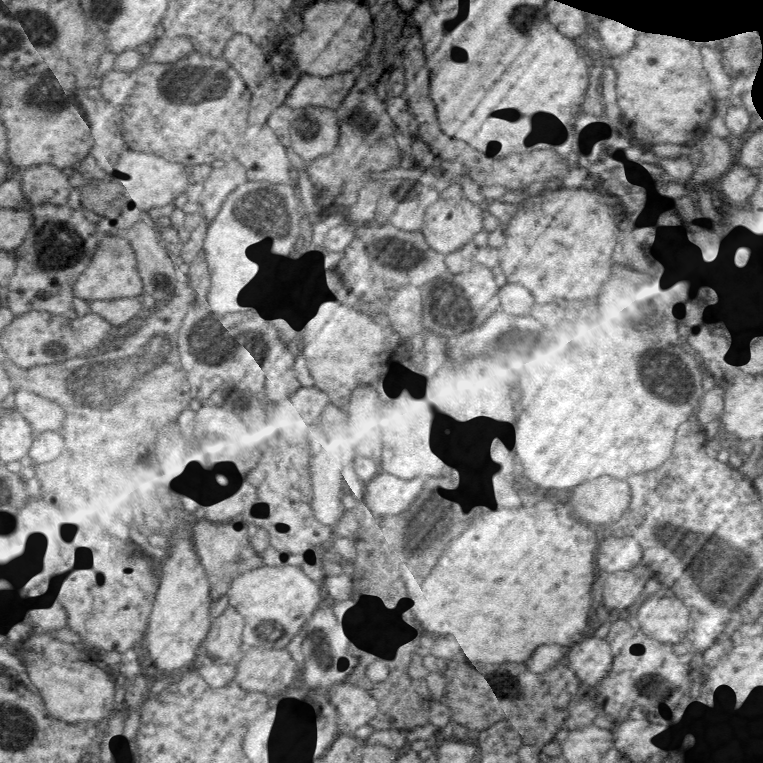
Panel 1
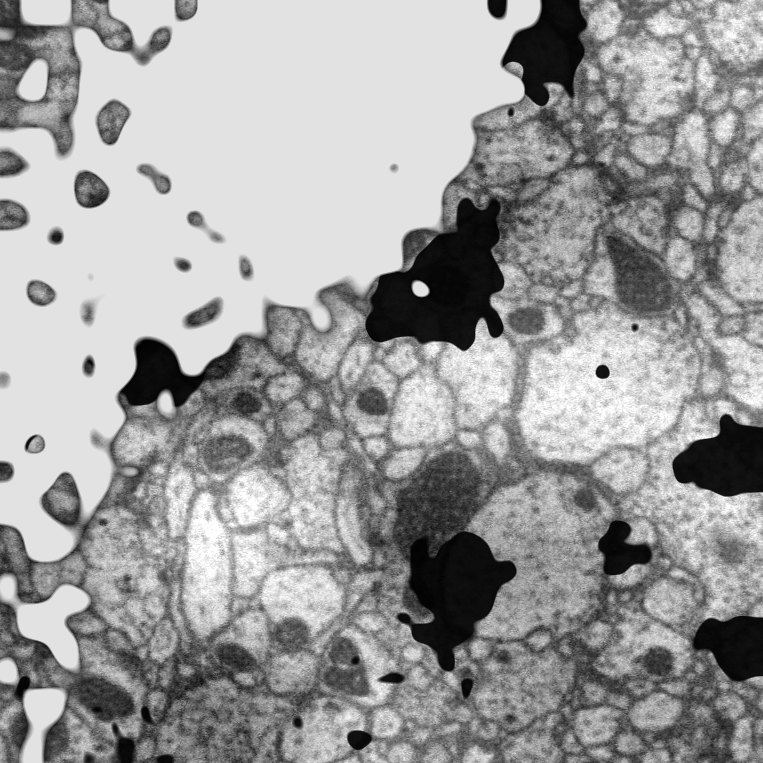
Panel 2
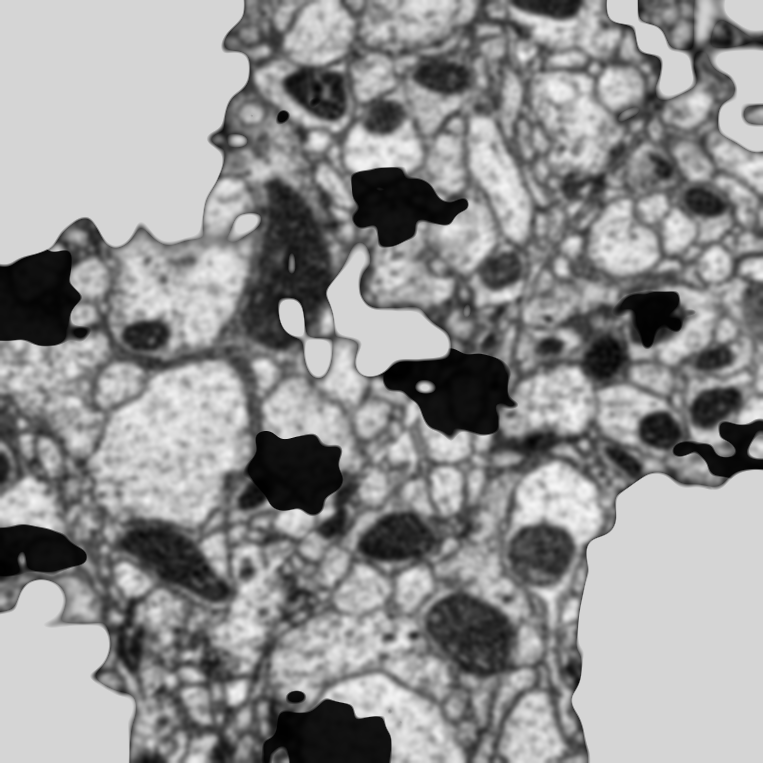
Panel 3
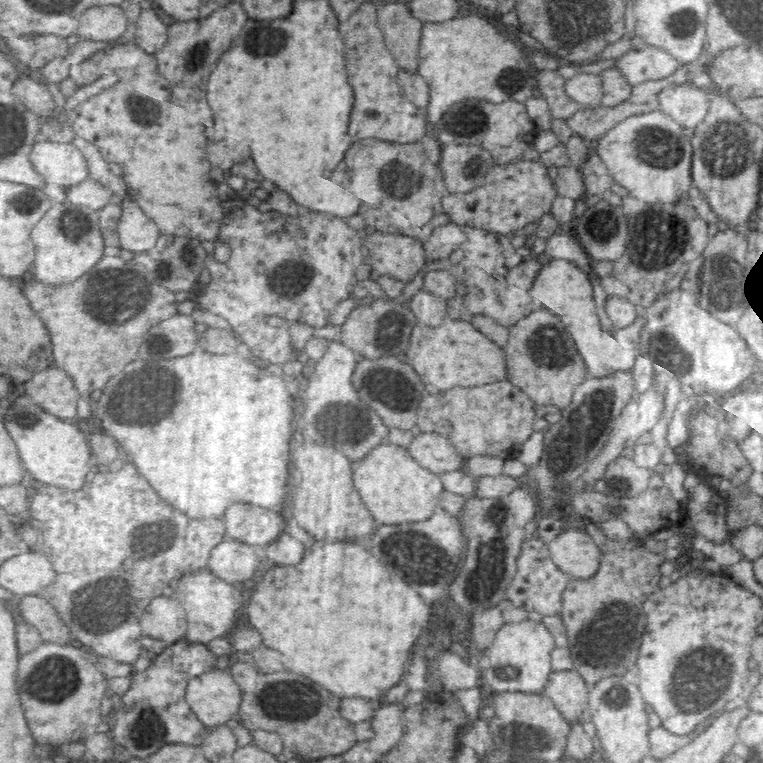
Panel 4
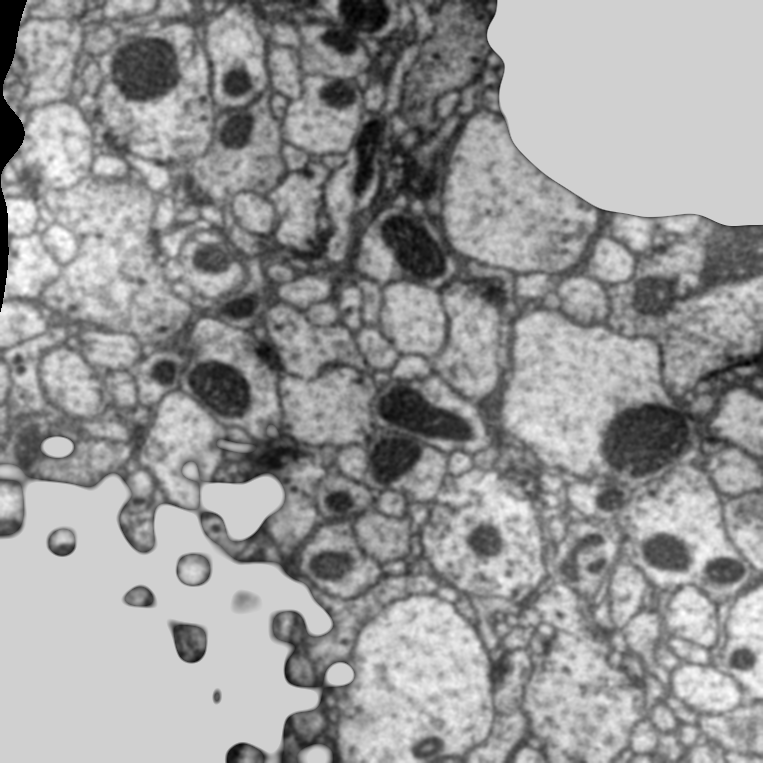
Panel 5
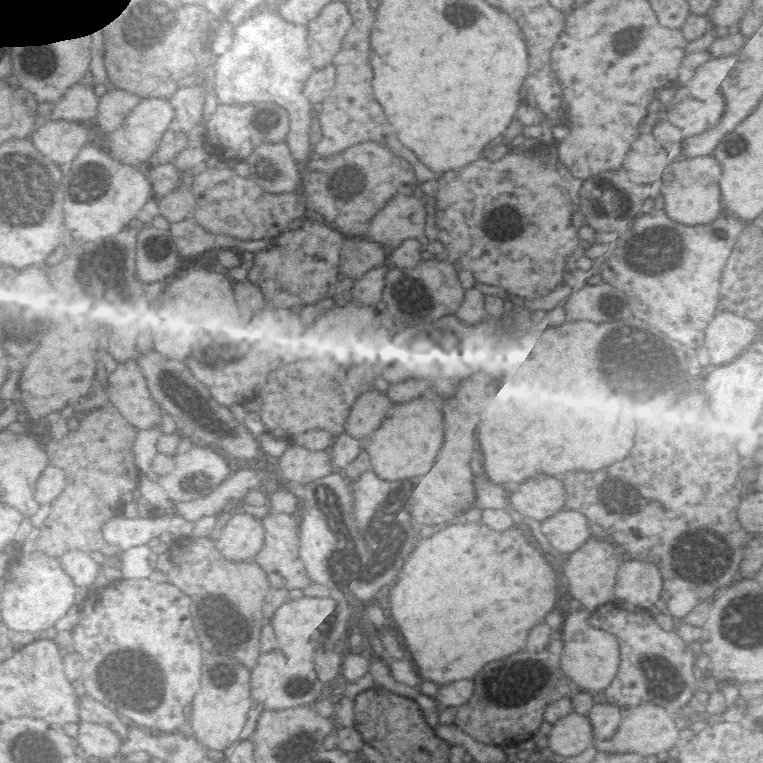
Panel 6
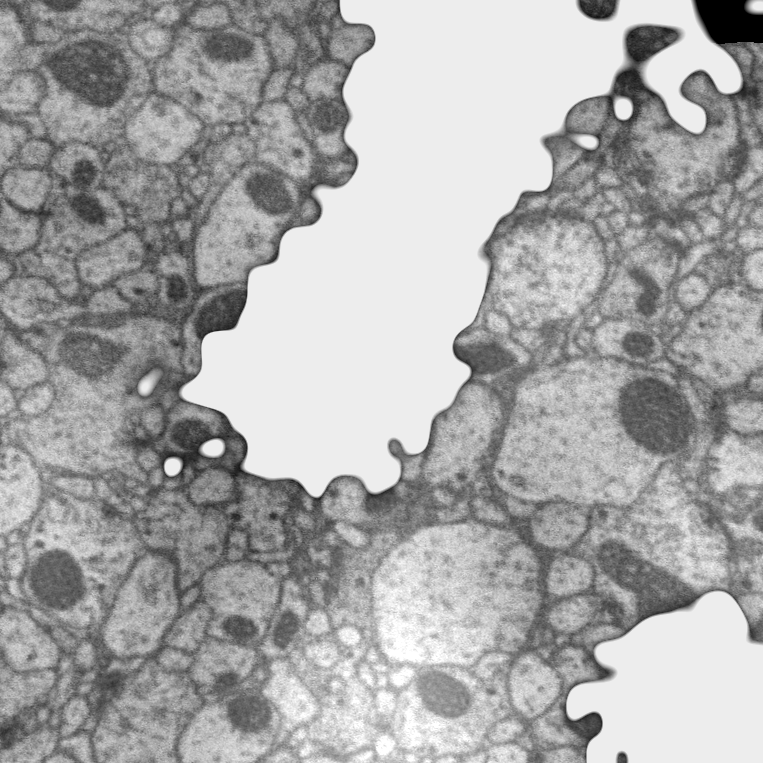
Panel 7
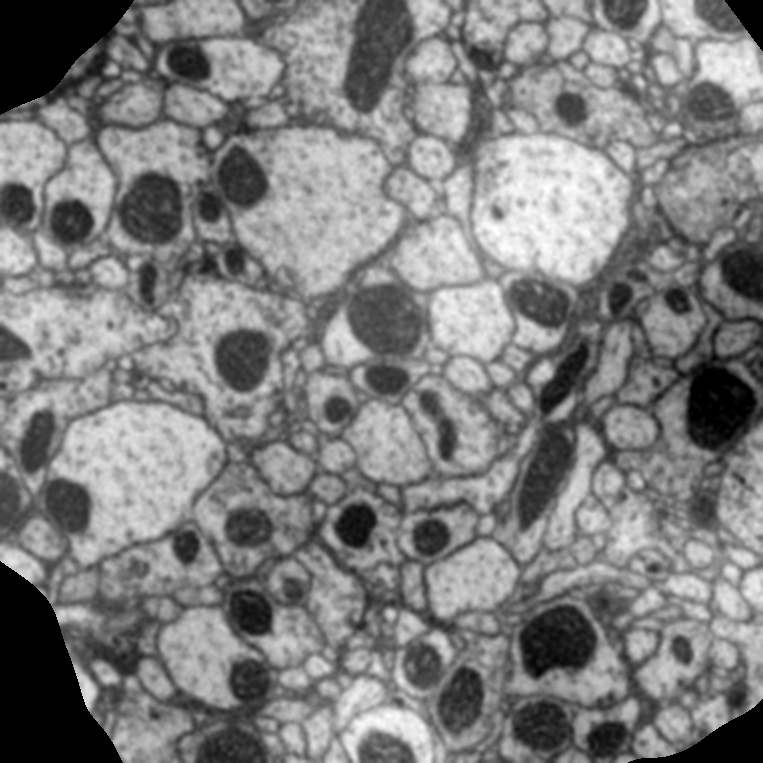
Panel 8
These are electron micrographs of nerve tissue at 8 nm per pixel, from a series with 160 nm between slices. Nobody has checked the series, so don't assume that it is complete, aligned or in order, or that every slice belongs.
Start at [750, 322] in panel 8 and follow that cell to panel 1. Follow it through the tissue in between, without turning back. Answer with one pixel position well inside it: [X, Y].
[222, 644]

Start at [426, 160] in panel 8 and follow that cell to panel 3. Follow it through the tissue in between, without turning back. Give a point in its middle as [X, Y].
[75, 316]

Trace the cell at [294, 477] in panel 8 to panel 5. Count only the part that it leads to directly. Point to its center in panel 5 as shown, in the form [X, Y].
[383, 538]

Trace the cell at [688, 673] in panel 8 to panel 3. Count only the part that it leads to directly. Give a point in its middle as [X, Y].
[621, 246]

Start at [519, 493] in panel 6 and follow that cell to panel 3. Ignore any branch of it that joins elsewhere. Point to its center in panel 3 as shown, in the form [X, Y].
[120, 381]

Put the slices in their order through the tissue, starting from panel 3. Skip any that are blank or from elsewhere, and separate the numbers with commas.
3, 2, 1, 7, 5, 6, 4, 8

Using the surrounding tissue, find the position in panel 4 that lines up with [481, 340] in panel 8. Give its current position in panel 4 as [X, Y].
[426, 497]

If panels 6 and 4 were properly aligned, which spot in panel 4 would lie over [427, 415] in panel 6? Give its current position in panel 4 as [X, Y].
[364, 451]

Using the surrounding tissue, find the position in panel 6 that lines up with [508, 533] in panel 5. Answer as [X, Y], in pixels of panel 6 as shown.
[537, 219]

